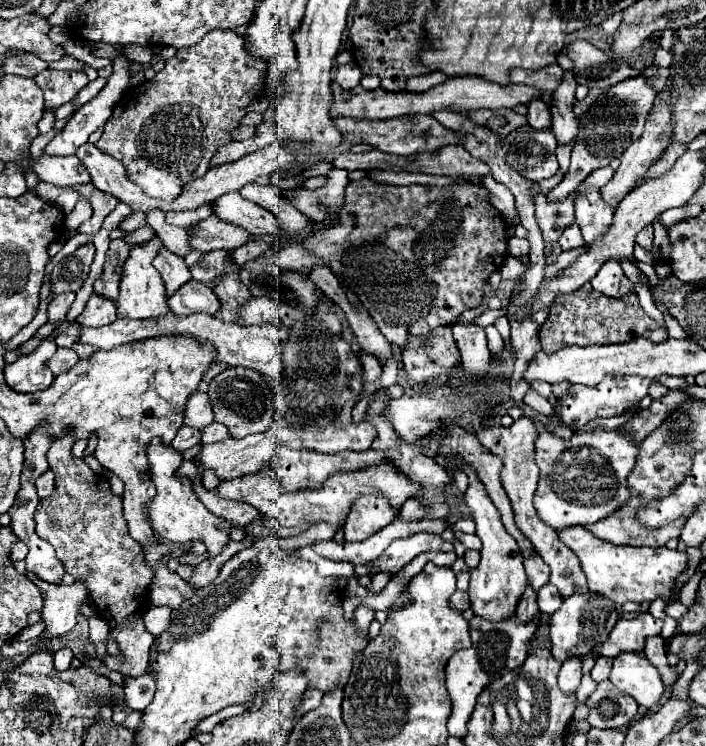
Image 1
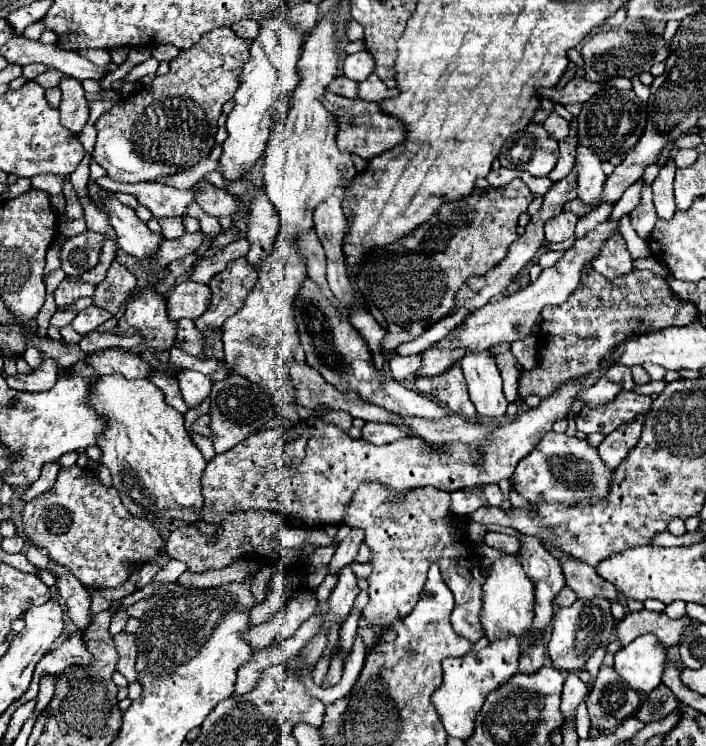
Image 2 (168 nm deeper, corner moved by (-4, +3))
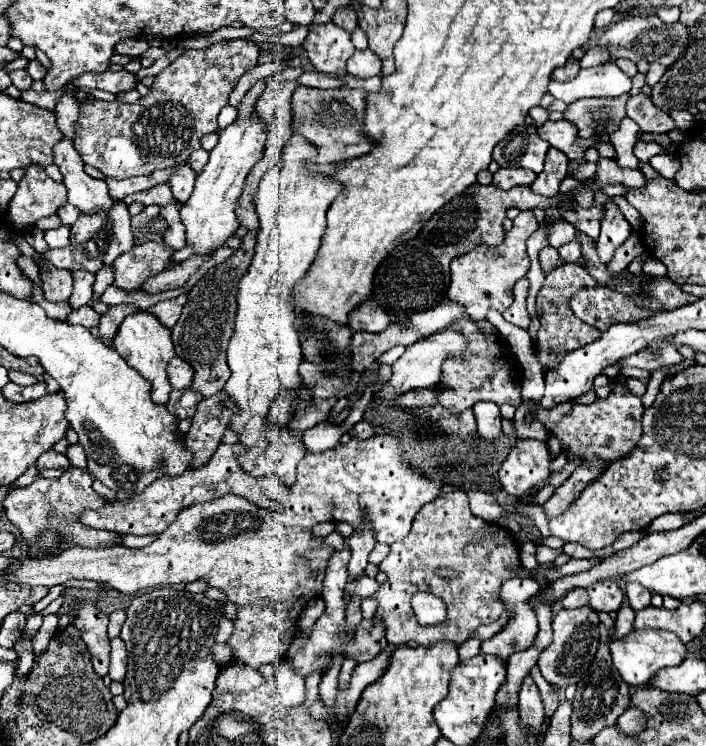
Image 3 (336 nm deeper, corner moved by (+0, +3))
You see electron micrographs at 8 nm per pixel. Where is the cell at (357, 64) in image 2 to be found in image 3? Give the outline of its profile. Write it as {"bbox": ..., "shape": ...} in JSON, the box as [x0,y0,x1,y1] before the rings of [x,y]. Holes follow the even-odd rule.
{"bbox":[348,50,382,78],"shape":[[[356,50],[352,58],[348,60],[348,74],[356,78],[368,78],[368,76],[378,76],[382,68],[380,58],[372,50]]]}

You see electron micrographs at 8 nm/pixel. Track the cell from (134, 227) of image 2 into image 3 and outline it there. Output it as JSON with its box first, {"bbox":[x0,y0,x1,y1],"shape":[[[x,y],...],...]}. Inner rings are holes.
{"bbox":[54,138,116,214],"shape":[[[62,138],[54,150],[56,166],[64,176],[64,186],[68,188],[68,202],[76,206],[82,214],[110,212],[116,200],[108,192],[104,180],[96,180],[84,172],[84,162],[76,152],[72,140]]]}

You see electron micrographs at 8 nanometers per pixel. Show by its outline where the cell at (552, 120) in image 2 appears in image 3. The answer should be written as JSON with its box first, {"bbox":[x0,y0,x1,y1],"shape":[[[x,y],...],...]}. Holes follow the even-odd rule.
{"bbox":[538,120,586,176],"shape":[[[548,120],[544,126],[538,128],[538,136],[568,156],[570,162],[568,176],[574,176],[574,172],[586,164],[584,160],[586,148],[578,144],[578,130],[568,120],[558,120],[558,122]]]}

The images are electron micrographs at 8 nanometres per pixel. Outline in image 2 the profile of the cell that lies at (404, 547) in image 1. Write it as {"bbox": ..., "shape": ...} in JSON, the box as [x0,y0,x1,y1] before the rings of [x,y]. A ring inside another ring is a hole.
{"bbox":[344,484,484,642],"shape":[[[362,484],[348,504],[348,514],[344,520],[348,526],[358,526],[366,532],[366,544],[372,548],[372,566],[374,572],[368,576],[368,604],[362,610],[362,616],[370,626],[380,626],[380,634],[376,638],[384,642],[394,642],[396,632],[390,630],[392,622],[408,616],[418,602],[418,594],[422,584],[426,582],[426,574],[430,564],[438,564],[446,586],[454,594],[454,612],[452,612],[452,628],[456,634],[464,636],[470,642],[478,642],[484,636],[484,628],[480,626],[480,610],[482,610],[482,584],[484,574],[480,568],[480,552],[476,544],[464,540],[464,518],[452,514],[450,510],[450,494],[440,492],[436,488],[422,488],[406,492],[394,498],[392,492],[382,488],[380,484]]]}

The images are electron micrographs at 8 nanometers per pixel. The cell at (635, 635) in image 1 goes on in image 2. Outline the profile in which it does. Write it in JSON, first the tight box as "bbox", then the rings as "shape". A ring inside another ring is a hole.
{"bbox":[616,608,690,646],"shape":[[[644,608],[640,612],[626,614],[624,620],[618,622],[616,634],[622,640],[622,646],[630,644],[634,638],[648,632],[656,634],[664,646],[678,646],[688,626],[690,626],[688,616],[672,620],[664,612],[650,612]]]}

